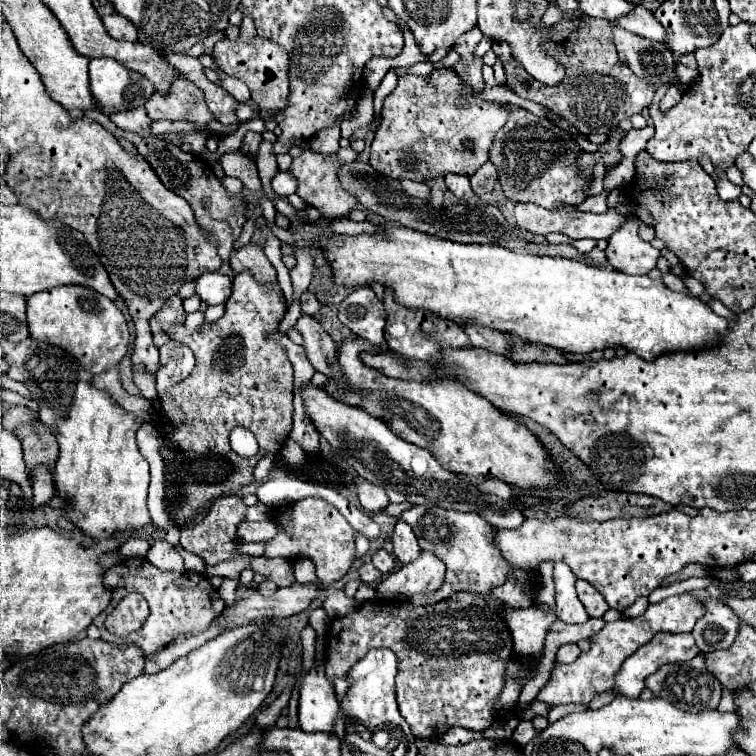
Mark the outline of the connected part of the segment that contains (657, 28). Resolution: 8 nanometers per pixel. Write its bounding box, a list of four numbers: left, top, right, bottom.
[616,6,666,44]

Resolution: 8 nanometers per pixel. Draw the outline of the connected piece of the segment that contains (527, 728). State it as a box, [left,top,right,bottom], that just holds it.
[512,720,536,746]

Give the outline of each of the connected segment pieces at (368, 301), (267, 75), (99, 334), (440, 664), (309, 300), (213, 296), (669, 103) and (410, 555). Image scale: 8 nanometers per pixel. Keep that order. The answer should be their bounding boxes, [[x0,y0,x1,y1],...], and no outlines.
[[338,286,386,346],[212,36,288,120],[26,286,130,374],[326,578,532,740],[300,290,320,316],[196,272,232,306],[660,84,682,110],[392,518,420,564]]

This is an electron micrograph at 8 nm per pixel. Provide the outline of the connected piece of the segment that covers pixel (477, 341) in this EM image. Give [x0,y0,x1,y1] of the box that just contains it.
[464,324,510,354]

